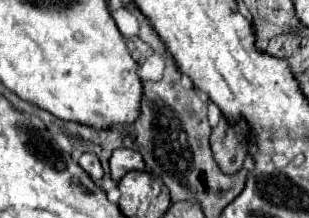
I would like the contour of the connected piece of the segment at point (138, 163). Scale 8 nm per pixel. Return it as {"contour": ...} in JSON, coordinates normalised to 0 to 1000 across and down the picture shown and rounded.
{"contour":[[[375,679],[362,697],[362,725],[356,725],[356,789],[362,789],[362,826],[369,835],[388,835],[395,798],[401,789],[421,789],[421,780],[466,780],[466,734],[447,697],[421,688],[421,679]]]}

